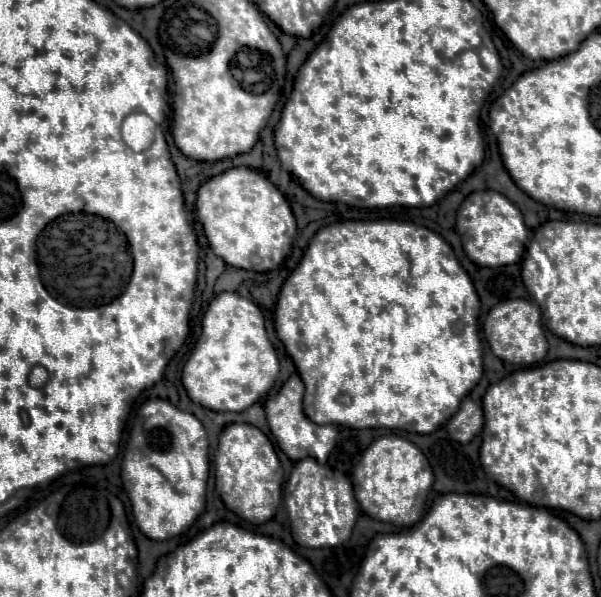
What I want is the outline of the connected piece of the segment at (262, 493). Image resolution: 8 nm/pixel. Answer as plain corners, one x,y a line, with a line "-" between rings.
230,423
224,427
214,457
214,475
216,491
220,493
226,507
234,511
240,519
246,519
254,525
262,525
272,519
276,507
280,505
284,471
274,445
258,427
248,423

